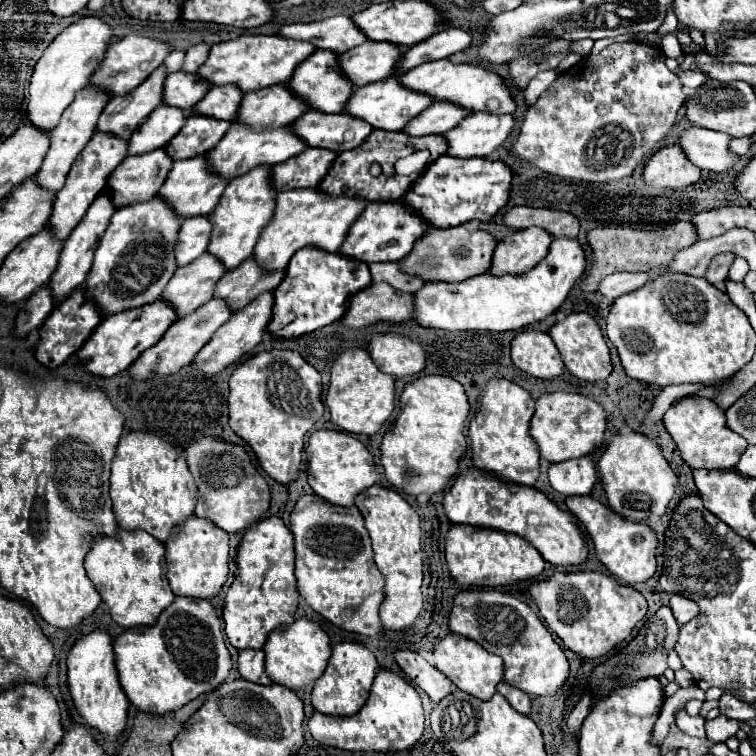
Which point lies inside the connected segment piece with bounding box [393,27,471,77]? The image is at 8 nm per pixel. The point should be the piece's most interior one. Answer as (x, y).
(446, 42)

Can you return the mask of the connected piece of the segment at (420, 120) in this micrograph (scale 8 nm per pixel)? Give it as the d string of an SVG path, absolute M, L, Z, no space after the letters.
M431 103L425 111L421 111L415 119L411 119L405 127L403 133L413 135L413 137L423 137L423 135L441 135L455 125L467 115L463 107L457 107L453 103Z

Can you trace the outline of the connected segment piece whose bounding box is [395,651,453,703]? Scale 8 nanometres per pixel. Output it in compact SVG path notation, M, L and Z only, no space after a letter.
M397 651L395 661L403 669L403 673L429 695L433 703L439 703L453 691L453 683L433 665L429 665L421 655L413 651Z

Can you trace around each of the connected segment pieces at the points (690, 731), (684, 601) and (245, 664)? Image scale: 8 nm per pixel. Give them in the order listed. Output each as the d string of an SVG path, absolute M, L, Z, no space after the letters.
M679 709L675 713L675 725L691 737L705 739L705 717L703 715L689 715L687 711Z
M671 595L671 609L675 619L679 621L679 625L685 625L687 621L691 621L693 617L699 615L699 605L693 599L681 597L681 595Z
M243 649L239 653L237 669L243 679L251 683L259 683L259 685L269 685L271 679L265 673L263 661L265 661L265 653L261 649Z

